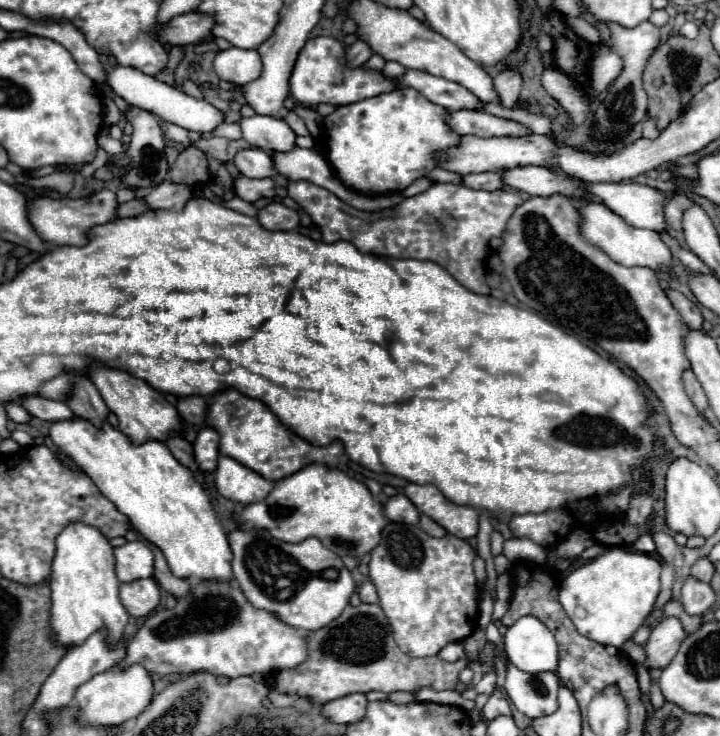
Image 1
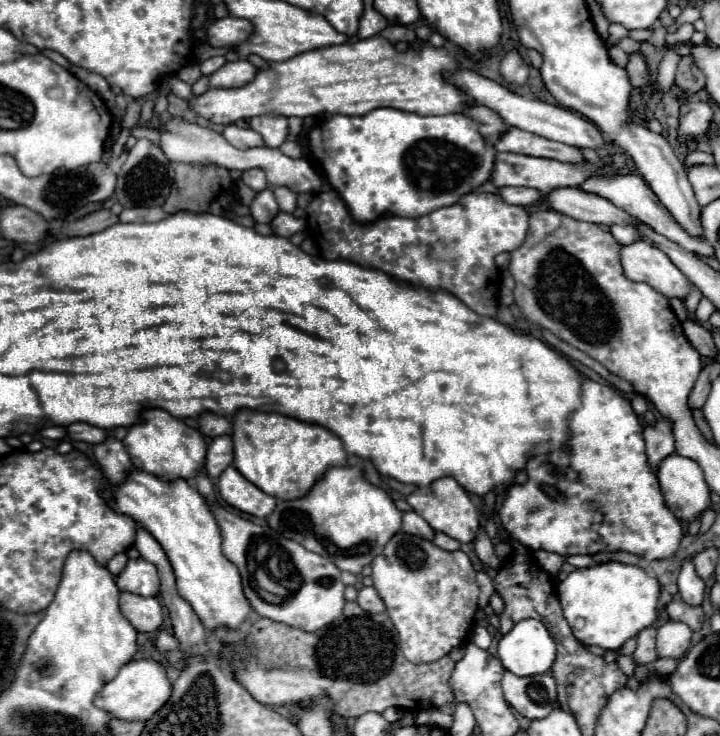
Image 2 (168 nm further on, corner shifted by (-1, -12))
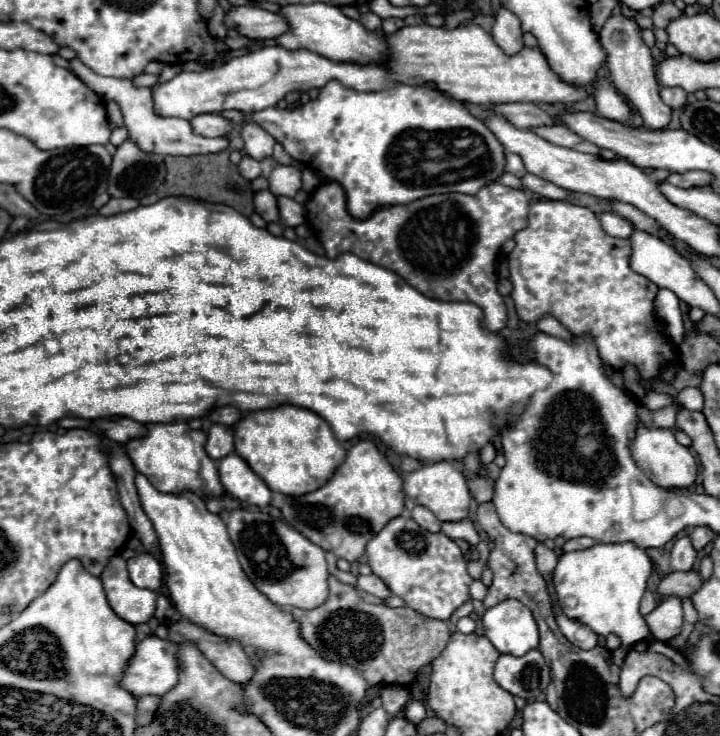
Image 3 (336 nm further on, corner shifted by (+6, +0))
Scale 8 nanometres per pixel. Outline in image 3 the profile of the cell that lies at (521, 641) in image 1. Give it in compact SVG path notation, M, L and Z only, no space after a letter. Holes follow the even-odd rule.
M502 600L488 608L482 626L500 654L524 656L524 652L538 648L536 620L520 600Z

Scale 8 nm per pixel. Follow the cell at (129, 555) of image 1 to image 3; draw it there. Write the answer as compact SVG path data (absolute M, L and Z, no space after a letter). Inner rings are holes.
M148 552L128 560L128 574L138 588L158 590L162 584L162 564Z

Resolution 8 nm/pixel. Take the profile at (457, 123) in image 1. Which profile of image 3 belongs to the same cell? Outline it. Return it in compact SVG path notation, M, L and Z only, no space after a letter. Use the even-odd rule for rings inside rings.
M558 124L558 126L552 126L552 128L532 128L532 132L540 134L542 138L546 138L548 142L558 144L558 146L566 146L566 148L596 154L596 156L600 154L600 148L596 144L592 144L590 140L584 140L582 136L578 136L576 132L572 132L564 124Z

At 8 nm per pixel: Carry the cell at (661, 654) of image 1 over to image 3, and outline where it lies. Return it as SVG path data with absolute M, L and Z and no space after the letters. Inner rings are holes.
M668 596L668 598L664 598L664 600L646 616L646 622L648 622L650 632L652 632L652 636L654 636L656 640L668 642L668 640L672 640L674 636L678 636L680 630L682 630L682 622L684 622L680 598L678 598L678 596Z

